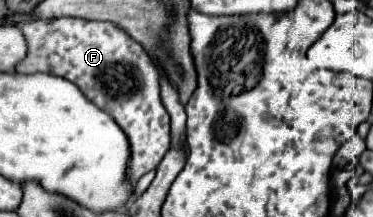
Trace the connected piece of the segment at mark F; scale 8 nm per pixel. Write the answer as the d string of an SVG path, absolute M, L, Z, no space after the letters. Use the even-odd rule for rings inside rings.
M81 18L25 22L21 30L29 42L29 52L17 70L21 74L45 72L73 82L125 130L131 144L131 178L139 180L149 170L155 170L171 146L171 118L161 102L161 74L143 46L111 22Z

